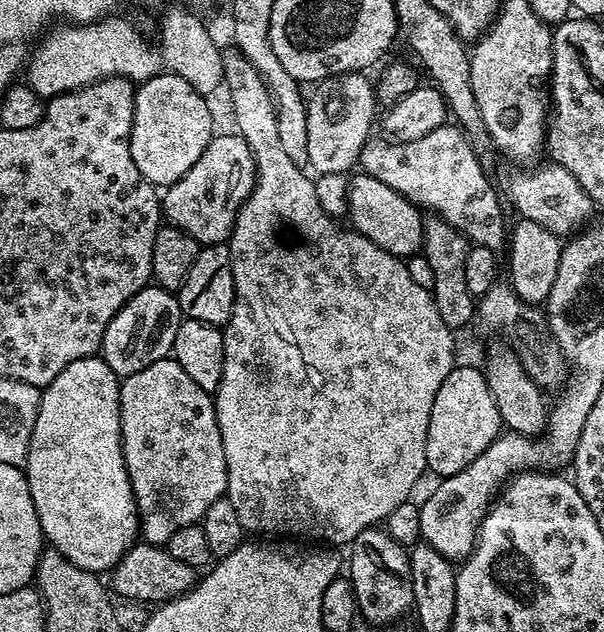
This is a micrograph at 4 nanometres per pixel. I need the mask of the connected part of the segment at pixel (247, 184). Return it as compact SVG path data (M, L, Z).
M214 134L199 161L195 161L179 181L164 188L160 196L164 222L186 231L198 245L228 244L229 232L233 230L239 209L249 200L249 194L257 184L257 166L252 149L240 134L232 134Z

